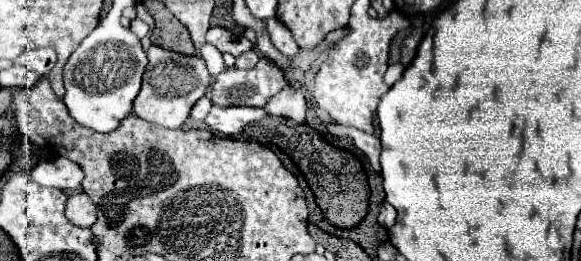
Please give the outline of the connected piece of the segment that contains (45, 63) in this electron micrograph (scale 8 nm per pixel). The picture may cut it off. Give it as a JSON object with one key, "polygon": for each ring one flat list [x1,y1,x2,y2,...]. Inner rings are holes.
{"polygon":[[40,48,40,50,22,52,22,56,16,58,16,64,30,68,38,76,46,76,54,68,56,56,54,56,54,52,50,52,50,48]]}

